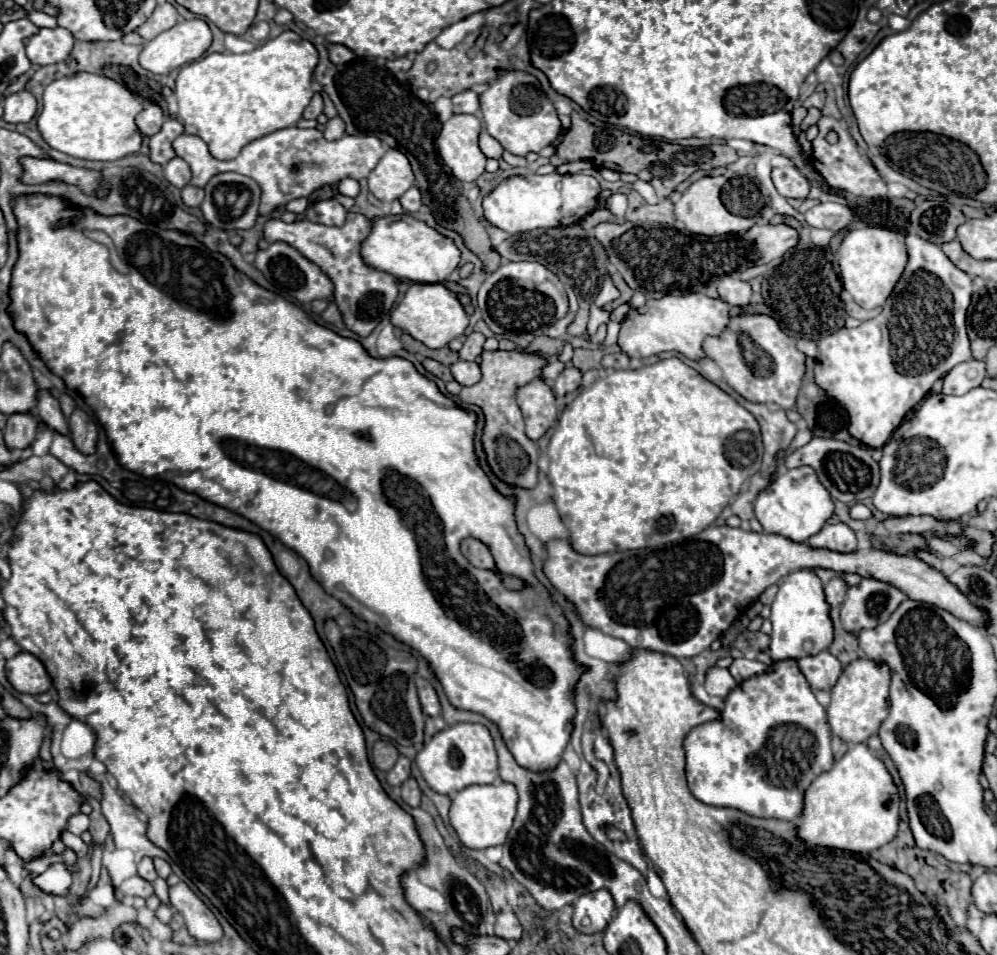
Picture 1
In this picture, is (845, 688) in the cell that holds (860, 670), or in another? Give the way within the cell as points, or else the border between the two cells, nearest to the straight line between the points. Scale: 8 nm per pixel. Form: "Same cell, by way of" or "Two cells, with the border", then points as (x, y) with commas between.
Same cell, by way of (853, 681)

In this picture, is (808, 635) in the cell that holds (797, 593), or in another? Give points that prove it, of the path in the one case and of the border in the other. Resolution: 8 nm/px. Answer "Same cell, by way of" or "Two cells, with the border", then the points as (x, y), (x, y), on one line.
Same cell, by way of (793, 615)

